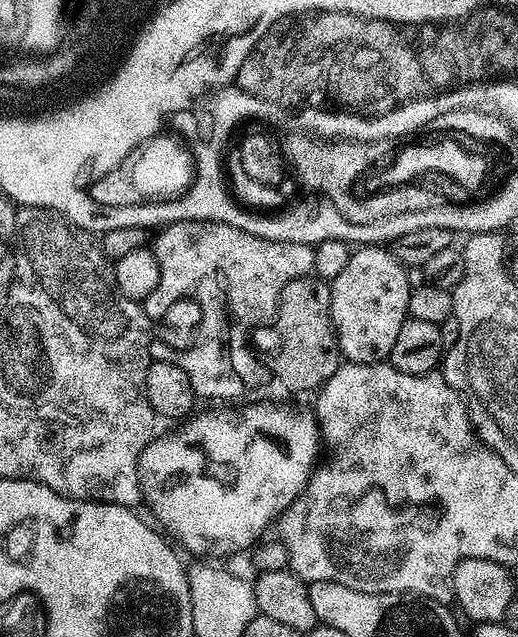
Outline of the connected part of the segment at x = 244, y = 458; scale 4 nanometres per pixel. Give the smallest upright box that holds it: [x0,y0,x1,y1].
[139,401,321,559]

